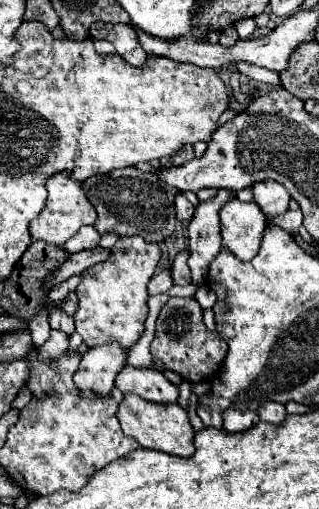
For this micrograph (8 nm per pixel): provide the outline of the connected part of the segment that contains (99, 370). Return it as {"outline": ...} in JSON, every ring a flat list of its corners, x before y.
{"outline":[[117,343,99,345,89,349,79,363,79,369,73,377,77,389,83,399,97,399,103,395,111,395,115,387,115,377,125,367,127,351,123,351]]}

